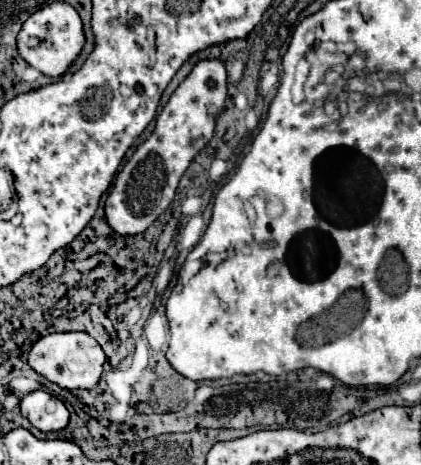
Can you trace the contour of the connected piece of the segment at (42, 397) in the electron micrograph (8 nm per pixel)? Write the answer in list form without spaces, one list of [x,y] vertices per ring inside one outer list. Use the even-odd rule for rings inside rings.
[[[32,391],[20,401],[22,415],[40,431],[60,431],[68,425],[68,409],[64,403],[44,391]]]

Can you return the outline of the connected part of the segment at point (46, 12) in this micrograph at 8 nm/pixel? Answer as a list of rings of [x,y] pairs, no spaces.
[[[54,3],[38,13],[32,13],[26,19],[26,23],[22,25],[22,31],[18,33],[18,53],[34,69],[56,79],[56,77],[62,77],[76,61],[76,57],[84,47],[84,41],[86,37],[84,37],[82,19],[78,11],[68,3]]]

